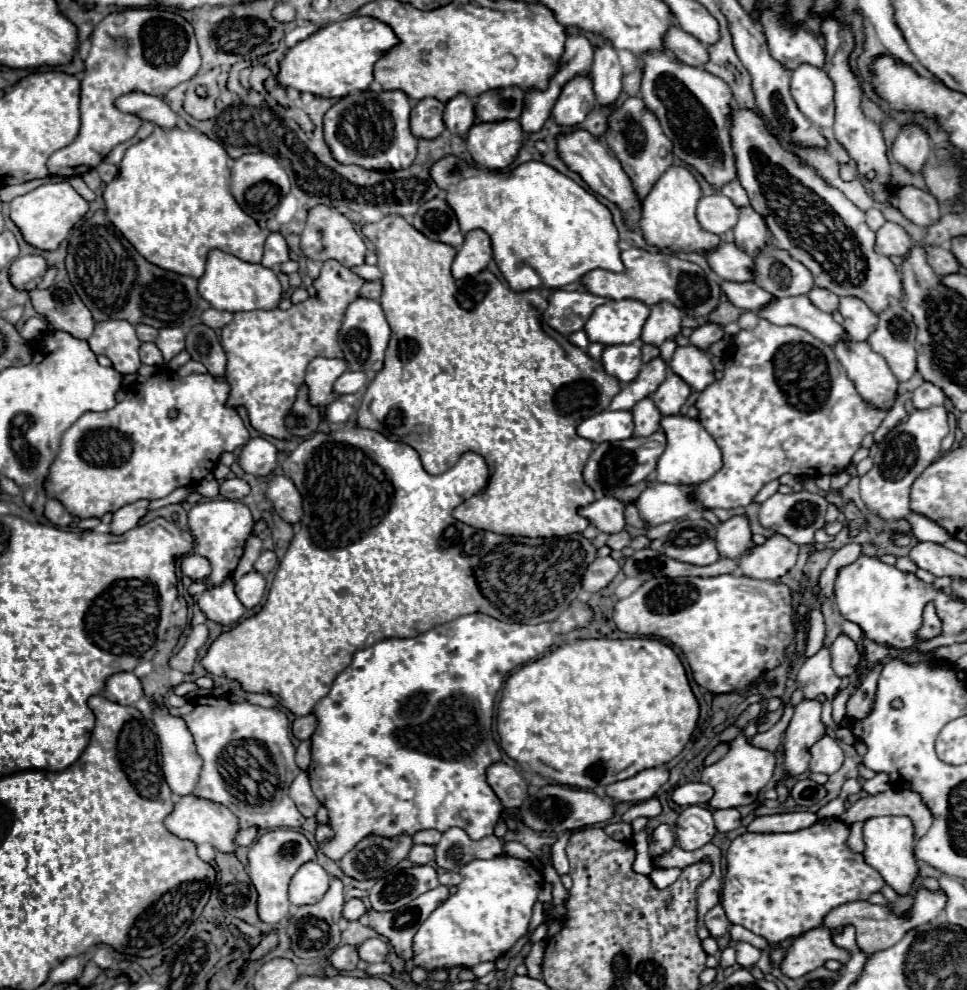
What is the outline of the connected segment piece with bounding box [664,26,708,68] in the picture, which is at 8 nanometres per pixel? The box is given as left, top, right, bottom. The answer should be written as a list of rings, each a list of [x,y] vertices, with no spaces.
[[[672,26],[666,34],[666,46],[676,54],[676,58],[684,64],[702,68],[708,60],[708,48],[698,42],[694,36],[690,36],[688,32],[684,32],[678,26]]]

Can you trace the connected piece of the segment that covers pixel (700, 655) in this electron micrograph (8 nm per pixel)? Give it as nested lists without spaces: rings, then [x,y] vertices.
[[[722,574],[712,578],[654,578],[644,582],[634,594],[616,602],[612,612],[618,630],[628,634],[658,636],[678,646],[692,670],[696,684],[712,694],[728,694],[748,688],[764,670],[772,670],[784,660],[784,648],[792,642],[792,598],[788,586],[770,580]]]

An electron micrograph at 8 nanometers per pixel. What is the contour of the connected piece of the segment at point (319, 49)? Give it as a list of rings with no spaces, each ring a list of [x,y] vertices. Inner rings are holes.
[[[352,16],[332,22],[288,50],[280,62],[278,82],[322,98],[342,98],[354,90],[368,90],[374,80],[374,64],[398,42],[394,30],[378,18]]]

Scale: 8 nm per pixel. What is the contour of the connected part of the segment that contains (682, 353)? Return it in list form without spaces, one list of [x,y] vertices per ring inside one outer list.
[[[678,346],[668,366],[696,392],[702,392],[714,382],[714,368],[708,356],[696,346]]]

